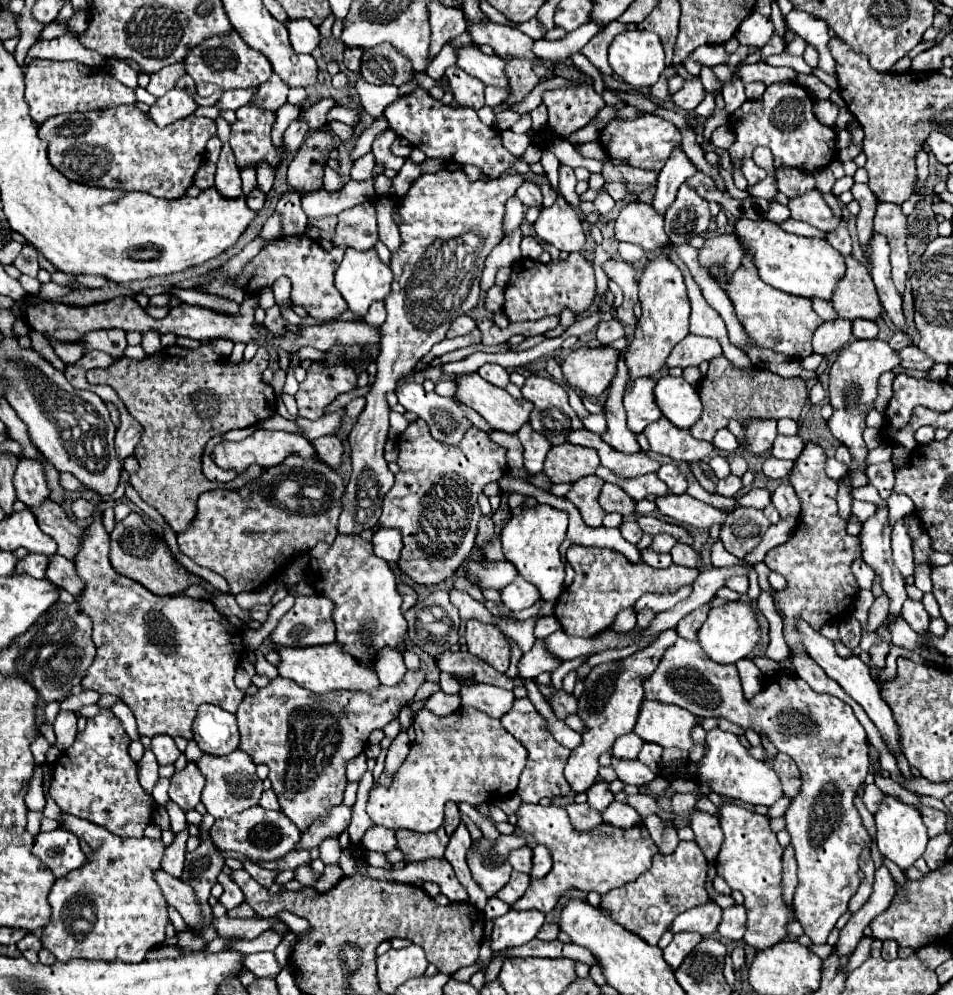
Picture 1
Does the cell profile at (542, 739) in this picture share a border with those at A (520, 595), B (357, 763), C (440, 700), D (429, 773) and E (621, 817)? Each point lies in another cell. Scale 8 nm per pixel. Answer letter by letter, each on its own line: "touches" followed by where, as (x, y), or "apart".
A: apart
B: apart
C: apart
D: touches (522, 745)
E: apart

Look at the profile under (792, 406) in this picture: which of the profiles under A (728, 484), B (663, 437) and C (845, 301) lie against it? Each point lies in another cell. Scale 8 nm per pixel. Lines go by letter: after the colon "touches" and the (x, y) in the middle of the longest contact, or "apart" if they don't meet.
A: apart
B: touches (698, 438)
C: apart

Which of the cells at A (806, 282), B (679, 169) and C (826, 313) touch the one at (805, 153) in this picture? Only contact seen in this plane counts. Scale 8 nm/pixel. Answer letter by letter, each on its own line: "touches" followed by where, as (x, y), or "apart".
A: apart
B: apart
C: apart

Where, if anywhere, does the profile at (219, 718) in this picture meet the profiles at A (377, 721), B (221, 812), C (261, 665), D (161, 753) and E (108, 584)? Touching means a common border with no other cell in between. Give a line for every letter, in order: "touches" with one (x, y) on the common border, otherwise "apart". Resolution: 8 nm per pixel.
A: touches (238, 730)
B: touches (220, 755)
C: apart
D: apart
E: touches (211, 704)

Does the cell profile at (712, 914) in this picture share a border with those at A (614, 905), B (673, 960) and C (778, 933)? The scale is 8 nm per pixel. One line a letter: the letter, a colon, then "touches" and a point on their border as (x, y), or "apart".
A: touches (686, 910)
B: touches (690, 931)
C: apart

